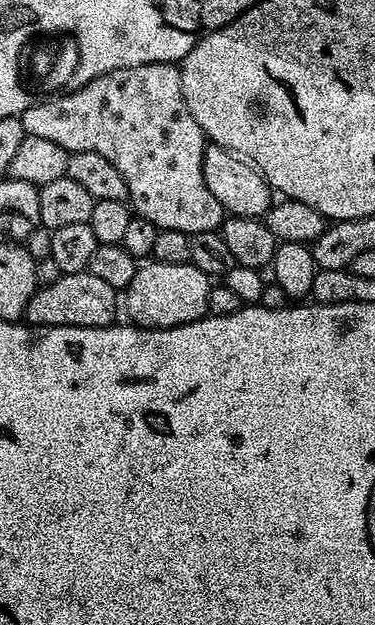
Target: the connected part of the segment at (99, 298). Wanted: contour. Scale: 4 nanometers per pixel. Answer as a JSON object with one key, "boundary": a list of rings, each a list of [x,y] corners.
{"boundary":[[[78,271],[62,275],[57,282],[48,287],[39,287],[31,294],[27,303],[25,319],[28,324],[36,327],[110,327],[116,322],[115,299],[117,293],[105,281],[93,277],[88,271]]]}

